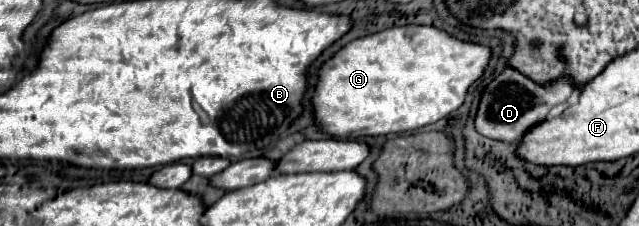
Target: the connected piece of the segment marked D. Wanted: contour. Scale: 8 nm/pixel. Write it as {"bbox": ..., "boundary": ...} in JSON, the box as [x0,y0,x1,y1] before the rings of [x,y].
{"bbox":[475,69,577,143],"boundary":[[[505,69],[483,89],[479,109],[477,109],[477,115],[475,115],[475,129],[483,137],[489,137],[489,139],[495,139],[495,141],[507,141],[507,143],[517,141],[533,125],[547,119],[549,111],[555,105],[563,103],[575,89],[577,89],[577,85],[569,75],[563,75],[555,81],[551,81],[551,83],[539,85],[533,79],[529,79],[527,75],[523,75],[515,69]]]}

